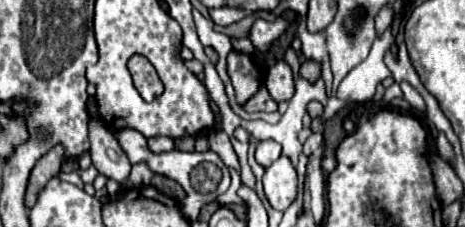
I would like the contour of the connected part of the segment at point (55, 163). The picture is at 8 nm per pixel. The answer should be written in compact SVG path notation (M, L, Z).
M55 145L51 151L47 151L33 167L31 177L29 177L29 185L27 185L27 195L25 195L25 207L31 209L35 205L35 199L39 195L39 191L61 171L61 163L63 163L63 145Z

